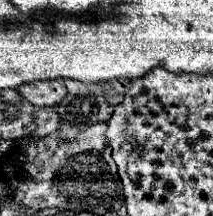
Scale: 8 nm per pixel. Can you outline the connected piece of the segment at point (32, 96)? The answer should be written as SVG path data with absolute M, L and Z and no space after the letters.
M44 80L44 82L32 82L18 88L18 92L36 108L44 106L56 106L66 96L64 80Z

